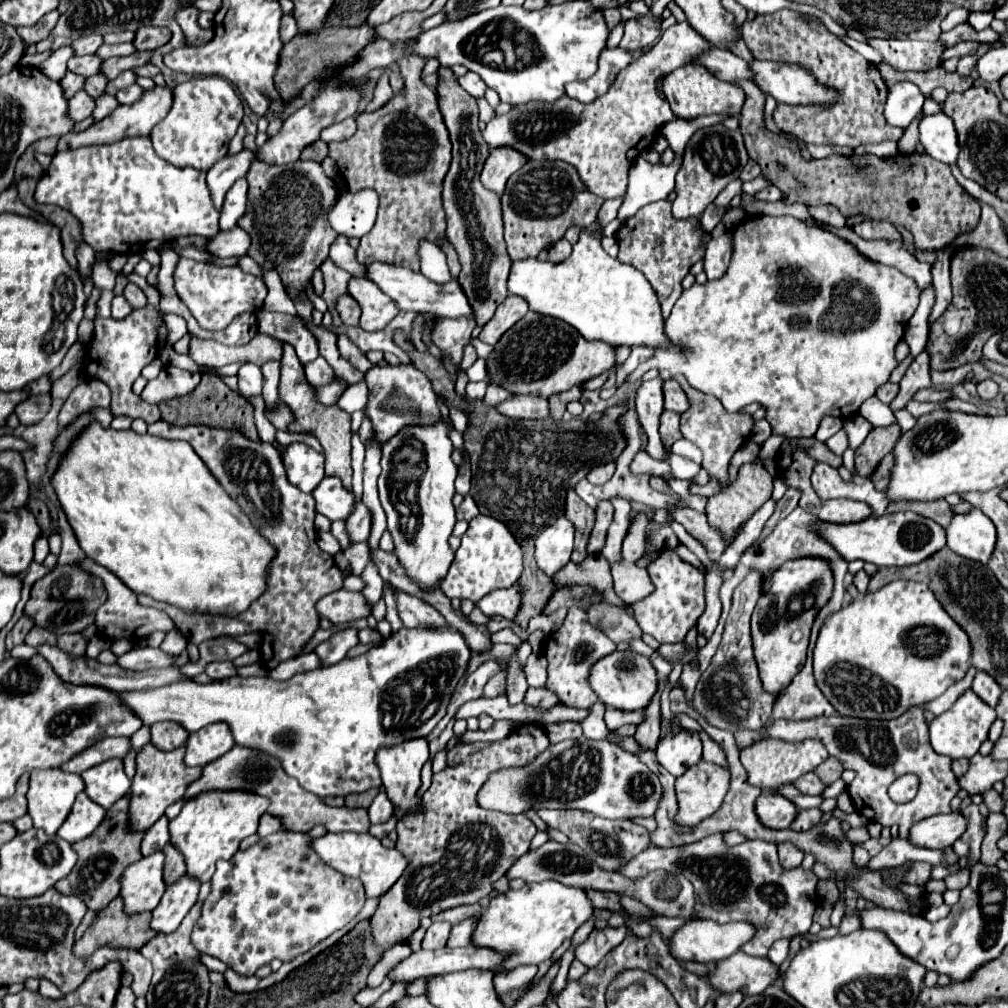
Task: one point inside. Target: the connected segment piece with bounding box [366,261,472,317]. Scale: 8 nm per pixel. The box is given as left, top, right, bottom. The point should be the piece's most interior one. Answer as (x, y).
(411, 291)

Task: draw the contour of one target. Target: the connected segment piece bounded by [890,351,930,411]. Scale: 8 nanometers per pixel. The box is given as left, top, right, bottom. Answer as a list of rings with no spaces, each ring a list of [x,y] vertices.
[[[922,351],[912,361],[912,365],[906,371],[906,375],[902,377],[902,381],[900,381],[900,393],[898,393],[898,397],[892,399],[890,409],[892,411],[904,409],[906,403],[914,397],[916,391],[928,389],[928,387],[930,387],[930,357],[928,357],[926,351]]]

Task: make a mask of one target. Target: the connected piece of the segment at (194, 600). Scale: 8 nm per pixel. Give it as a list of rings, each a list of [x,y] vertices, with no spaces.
[[[94,421],[70,447],[52,485],[84,553],[112,571],[136,595],[150,595],[186,613],[228,617],[246,611],[266,591],[268,565],[276,557],[274,545],[254,529],[248,515],[184,441],[138,435],[132,429],[102,429]]]

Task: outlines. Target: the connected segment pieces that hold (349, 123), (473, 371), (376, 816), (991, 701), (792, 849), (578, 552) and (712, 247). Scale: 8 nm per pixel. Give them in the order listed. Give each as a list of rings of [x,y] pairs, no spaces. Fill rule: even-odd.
[[[348,117],[348,119],[344,119],[344,121],[336,123],[336,125],[326,127],[322,131],[320,139],[326,141],[326,143],[330,143],[330,141],[344,141],[344,139],[352,137],[354,133],[356,133],[356,121],[354,121],[354,117]]]
[[[478,359],[466,373],[468,373],[468,379],[470,379],[470,381],[484,381],[486,375],[488,375],[488,371],[486,371],[486,361],[484,361],[484,359]]]
[[[384,791],[376,795],[376,799],[368,809],[368,815],[370,815],[370,823],[386,823],[392,817],[392,803],[388,803],[388,797],[384,795]]]
[[[982,671],[976,673],[974,683],[972,683],[972,691],[990,707],[996,707],[1000,701],[1000,695],[1002,695],[1000,687],[996,687],[996,683],[992,683],[992,679],[988,679],[988,675],[984,675]]]
[[[784,841],[778,845],[778,855],[780,855],[782,867],[798,867],[804,857],[804,853],[790,841]]]
[[[568,491],[566,499],[566,519],[574,525],[576,529],[576,539],[574,539],[574,553],[572,561],[582,563],[588,557],[588,539],[594,529],[594,509],[590,509],[574,491]]]
[[[726,227],[718,239],[712,239],[706,245],[704,273],[708,275],[708,279],[718,279],[724,275],[730,263],[730,255],[732,255],[732,229]]]

